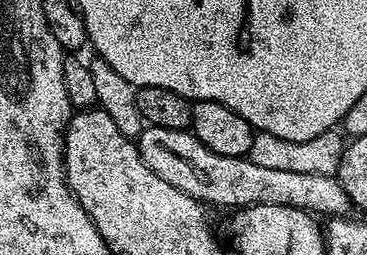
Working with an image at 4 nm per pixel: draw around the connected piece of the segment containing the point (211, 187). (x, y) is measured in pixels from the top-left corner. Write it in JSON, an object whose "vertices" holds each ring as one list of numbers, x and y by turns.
{"vertices":[[145,125,140,131,138,149,146,168,154,176,162,176,166,184,174,184,178,192,197,198,199,202,212,206,243,208,258,204,297,206,313,215,344,216,349,213,350,203,339,177,314,172,278,172,278,168,261,168,246,156,218,156,210,152,188,130,171,130]]}

